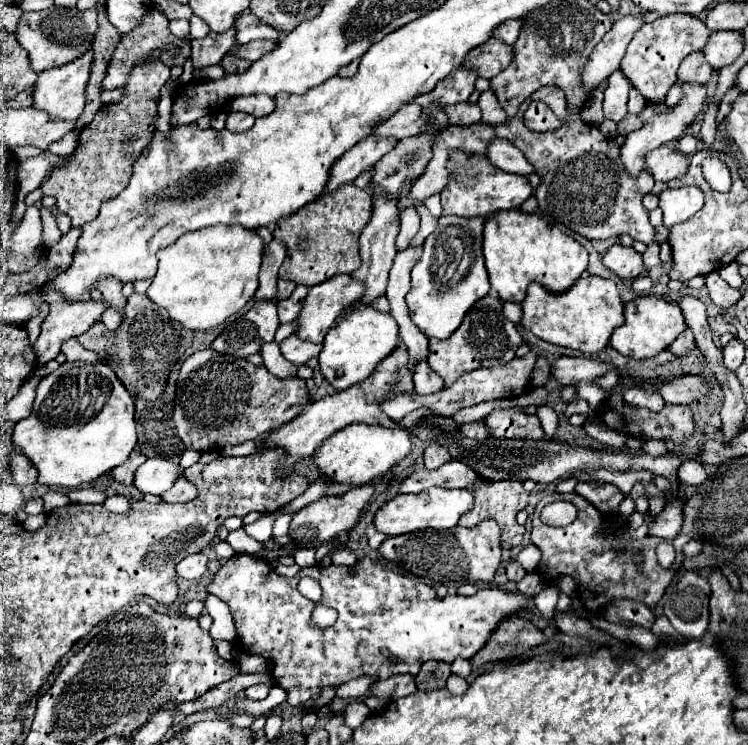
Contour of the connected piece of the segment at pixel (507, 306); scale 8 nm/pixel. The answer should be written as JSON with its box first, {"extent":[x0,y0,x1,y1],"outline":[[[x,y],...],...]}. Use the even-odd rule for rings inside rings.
{"extent":[502,302,522,324],"outline":[[[504,302],[502,310],[504,310],[504,316],[506,316],[510,322],[514,322],[514,324],[518,324],[518,322],[520,322],[520,318],[522,318],[522,306],[520,306],[520,304]]]}

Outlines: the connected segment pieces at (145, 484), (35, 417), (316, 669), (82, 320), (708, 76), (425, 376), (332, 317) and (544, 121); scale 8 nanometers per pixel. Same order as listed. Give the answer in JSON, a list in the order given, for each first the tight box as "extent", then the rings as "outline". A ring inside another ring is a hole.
[{"extent":[134,458,182,496],"outline":[[[148,458],[138,470],[134,478],[134,486],[144,494],[156,494],[160,496],[166,492],[176,478],[182,474],[180,464],[168,460],[168,458]]]},{"extent":[12,362,136,490],"outline":[[[64,362],[58,370],[54,370],[52,374],[48,374],[46,378],[40,380],[38,388],[36,388],[36,400],[34,400],[34,408],[32,408],[32,414],[24,420],[20,420],[14,428],[14,434],[12,434],[12,444],[14,444],[14,450],[18,450],[20,454],[24,454],[32,466],[38,470],[38,482],[40,486],[52,486],[52,488],[68,488],[68,490],[76,490],[78,486],[86,484],[86,482],[94,482],[96,478],[100,478],[102,474],[110,472],[112,468],[120,466],[132,452],[134,444],[136,444],[136,420],[134,420],[134,400],[130,396],[130,392],[124,388],[124,384],[114,376],[114,374],[98,374],[96,372],[96,366],[106,366],[106,364],[88,364],[88,362]]]},{"extent":[208,554,526,706],"outline":[[[236,554],[214,574],[208,592],[228,602],[238,632],[236,648],[270,660],[270,674],[276,684],[288,692],[288,704],[292,706],[302,706],[308,700],[316,700],[326,686],[336,688],[362,674],[372,674],[384,680],[392,674],[416,674],[426,660],[444,660],[448,664],[454,662],[456,656],[468,660],[486,644],[490,632],[502,618],[520,614],[520,610],[526,606],[526,596],[498,588],[482,588],[470,598],[458,594],[438,598],[430,586],[392,572],[370,558],[364,558],[354,566],[330,564],[302,568],[294,578],[286,578],[276,574],[274,568],[258,556]],[[302,576],[316,578],[322,586],[320,604],[338,610],[338,622],[334,626],[318,628],[312,624],[316,604],[296,590]],[[384,650],[388,650],[390,656],[384,656]]]},{"extent":[36,294,106,366],"outline":[[[50,294],[46,302],[50,312],[42,322],[42,332],[36,342],[38,362],[42,366],[60,354],[60,348],[66,340],[84,334],[106,310],[104,300],[96,302],[90,298],[82,302],[68,302],[56,294]]]},{"extent":[678,52,712,84],"outline":[[[692,52],[690,56],[684,58],[684,62],[680,64],[678,70],[678,80],[680,82],[700,82],[700,84],[708,84],[712,80],[712,66],[708,66],[704,52]]]},{"extent":[412,362,442,396],"outline":[[[418,362],[412,376],[414,376],[416,394],[424,396],[424,394],[442,390],[442,378],[438,374],[434,374],[434,370],[428,366],[428,362]]]},{"extent":[296,274,364,344],"outline":[[[340,274],[340,276],[332,276],[328,282],[320,282],[316,286],[310,288],[306,300],[304,300],[304,306],[298,314],[298,328],[296,328],[296,336],[300,340],[308,340],[308,342],[316,342],[316,344],[322,344],[324,342],[324,336],[326,332],[330,330],[330,326],[336,322],[336,318],[340,316],[342,308],[356,302],[360,296],[364,294],[364,286],[350,278],[348,274]]]},{"extent":[524,102,564,132],"outline":[[[532,102],[528,106],[528,112],[524,114],[524,124],[536,132],[548,132],[548,130],[558,130],[564,122],[556,118],[556,114],[552,114],[548,106]]]}]

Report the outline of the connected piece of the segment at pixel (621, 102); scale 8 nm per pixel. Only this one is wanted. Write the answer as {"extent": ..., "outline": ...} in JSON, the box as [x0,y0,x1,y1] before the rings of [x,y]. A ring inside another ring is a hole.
{"extent":[604,70,632,122],"outline":[[[621,70],[614,71],[608,78],[606,96],[604,96],[604,116],[612,122],[620,122],[626,118],[626,102],[628,102],[628,90],[632,88],[628,78]]]}

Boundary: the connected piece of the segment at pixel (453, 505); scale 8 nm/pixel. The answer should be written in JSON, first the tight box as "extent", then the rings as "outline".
{"extent":[374,488,474,536],"outline":[[[430,488],[418,494],[396,494],[386,500],[374,514],[374,528],[386,536],[400,536],[426,528],[454,528],[464,512],[468,512],[474,504],[470,490],[448,490],[448,488]]]}

